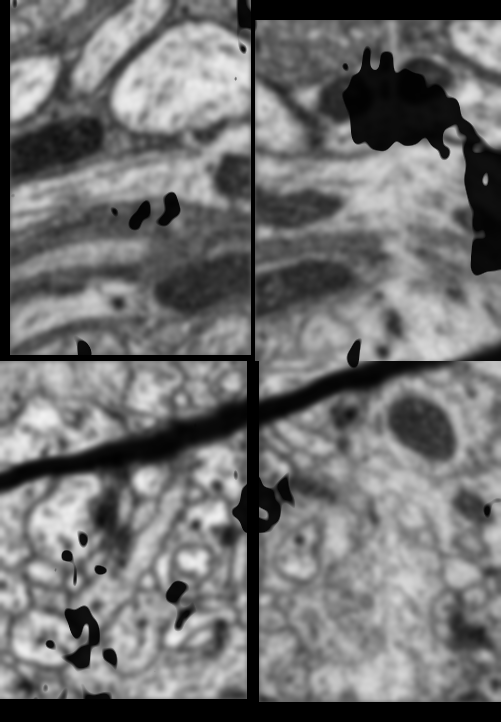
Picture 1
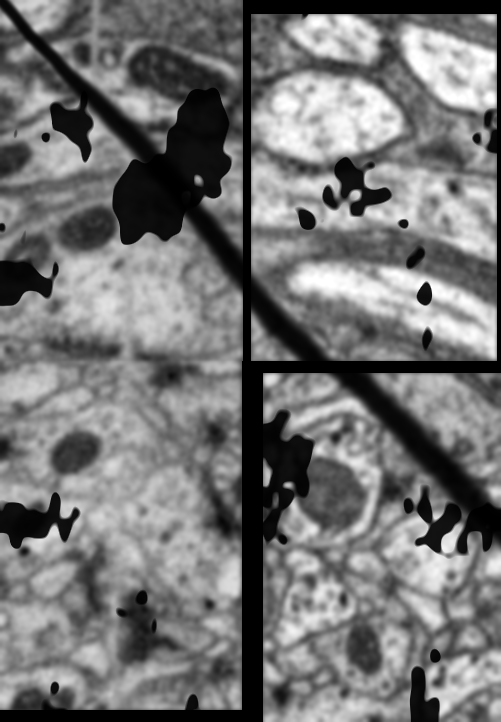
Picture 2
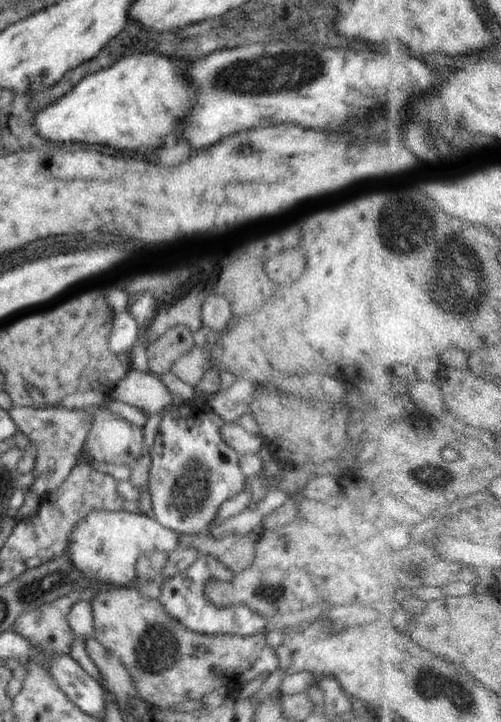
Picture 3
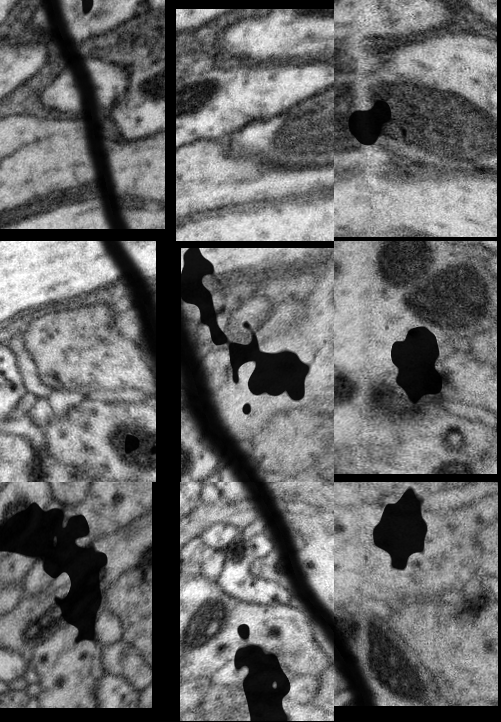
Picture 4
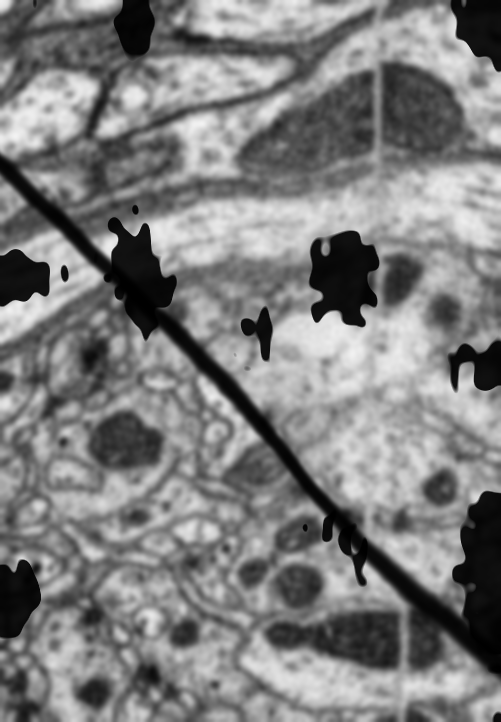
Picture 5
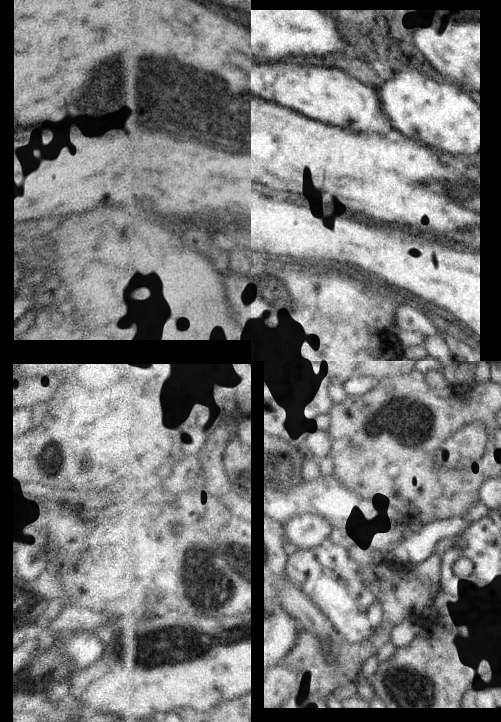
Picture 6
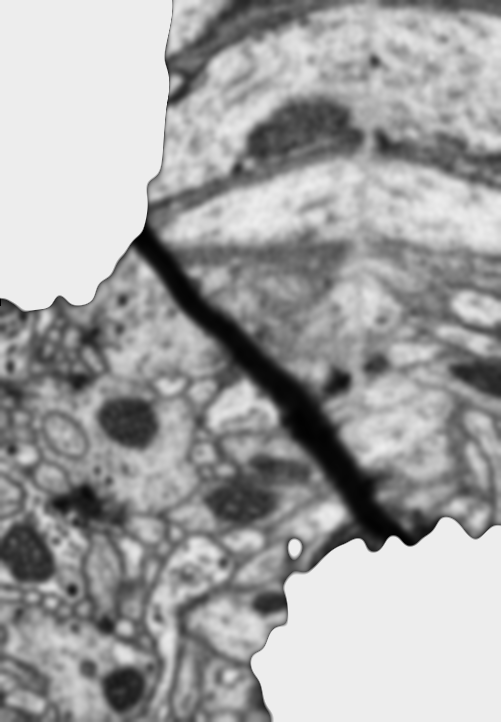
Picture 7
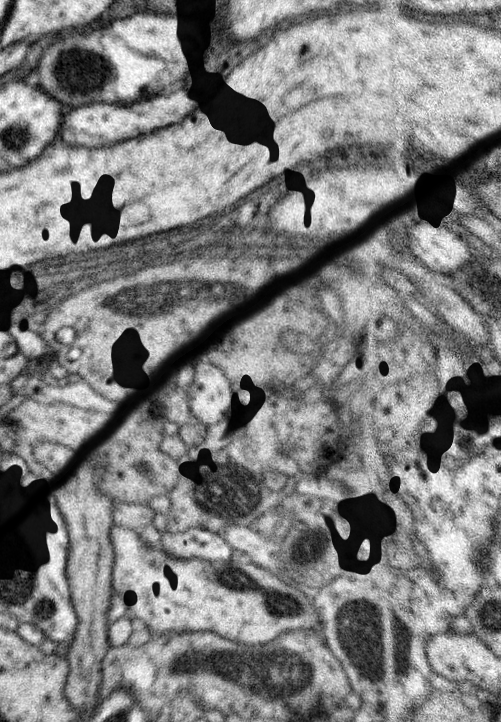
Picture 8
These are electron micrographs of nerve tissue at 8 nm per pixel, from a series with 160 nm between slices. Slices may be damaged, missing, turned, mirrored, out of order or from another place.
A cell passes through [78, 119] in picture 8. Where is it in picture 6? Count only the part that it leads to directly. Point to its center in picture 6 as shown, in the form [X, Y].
[323, 94]

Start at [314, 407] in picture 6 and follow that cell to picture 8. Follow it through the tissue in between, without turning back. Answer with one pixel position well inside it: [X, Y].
[209, 399]

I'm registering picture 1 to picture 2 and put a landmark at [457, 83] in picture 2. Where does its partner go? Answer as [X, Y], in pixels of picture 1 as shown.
[48, 81]

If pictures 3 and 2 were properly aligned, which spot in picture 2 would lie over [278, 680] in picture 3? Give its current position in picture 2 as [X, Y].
[226, 673]

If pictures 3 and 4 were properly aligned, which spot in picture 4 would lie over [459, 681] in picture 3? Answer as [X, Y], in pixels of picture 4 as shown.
[438, 697]

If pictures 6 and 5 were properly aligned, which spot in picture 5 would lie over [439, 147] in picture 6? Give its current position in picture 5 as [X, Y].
[26, 159]

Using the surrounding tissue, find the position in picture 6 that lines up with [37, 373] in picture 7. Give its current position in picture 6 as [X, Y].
[488, 373]

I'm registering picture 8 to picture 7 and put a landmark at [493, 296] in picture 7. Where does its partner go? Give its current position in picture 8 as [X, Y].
[488, 256]

